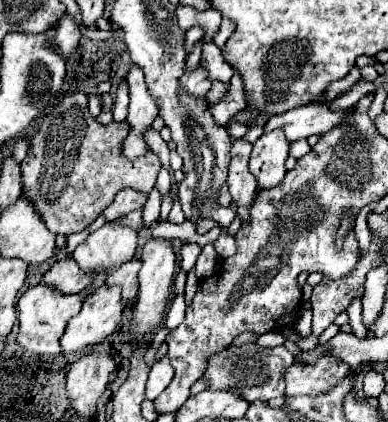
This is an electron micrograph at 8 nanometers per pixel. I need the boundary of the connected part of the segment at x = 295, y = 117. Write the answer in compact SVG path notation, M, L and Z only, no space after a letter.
M309 104L301 106L295 110L289 110L281 116L273 116L265 124L265 132L271 132L273 128L281 128L287 136L287 140L299 140L299 138L309 138L311 134L321 134L327 132L329 128L337 124L345 124L347 110L343 112L331 112L327 104Z

